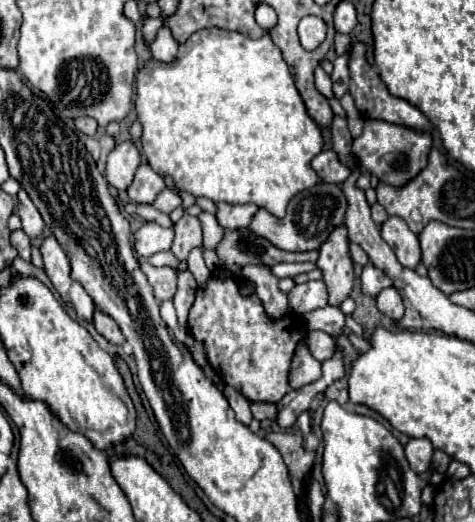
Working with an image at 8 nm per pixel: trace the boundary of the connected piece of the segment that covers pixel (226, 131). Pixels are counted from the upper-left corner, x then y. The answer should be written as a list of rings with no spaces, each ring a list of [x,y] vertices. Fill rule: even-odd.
[[[210,28],[194,32],[180,44],[178,54],[170,64],[146,62],[136,76],[134,104],[144,126],[142,152],[148,164],[154,172],[172,176],[178,188],[194,196],[228,204],[254,202],[282,218],[292,196],[320,182],[310,162],[322,150],[324,140],[320,126],[306,112],[280,48],[270,36],[252,40],[240,32]]]

